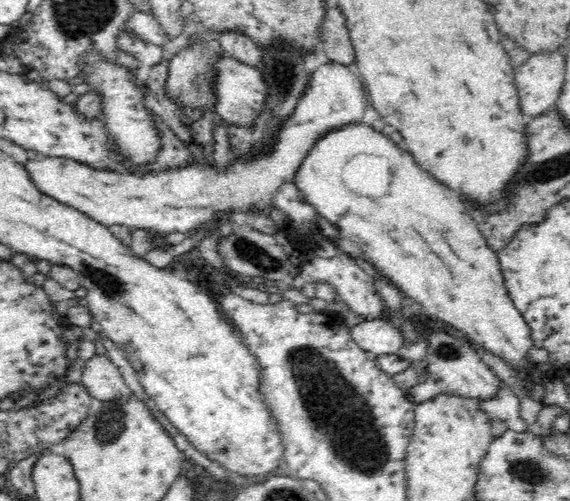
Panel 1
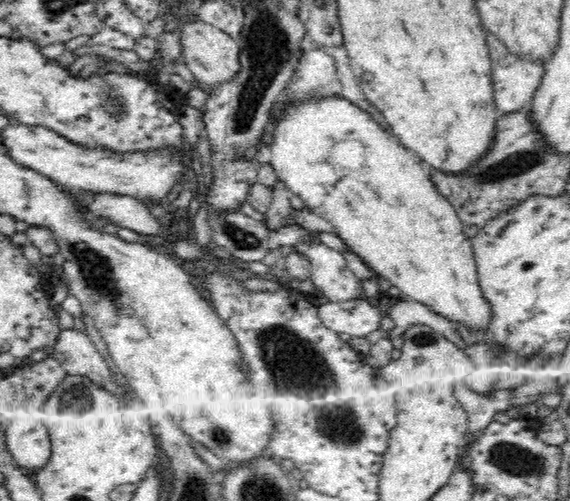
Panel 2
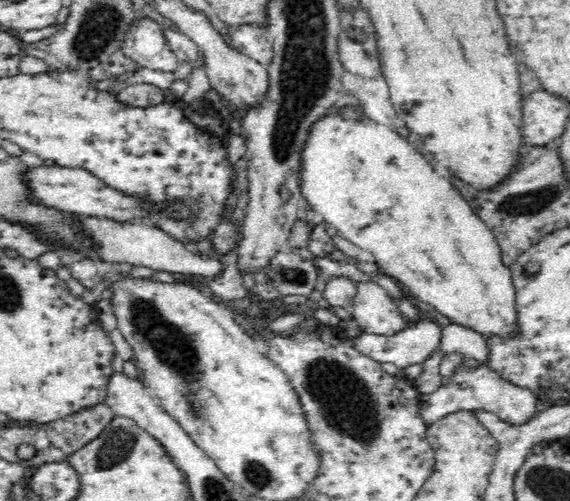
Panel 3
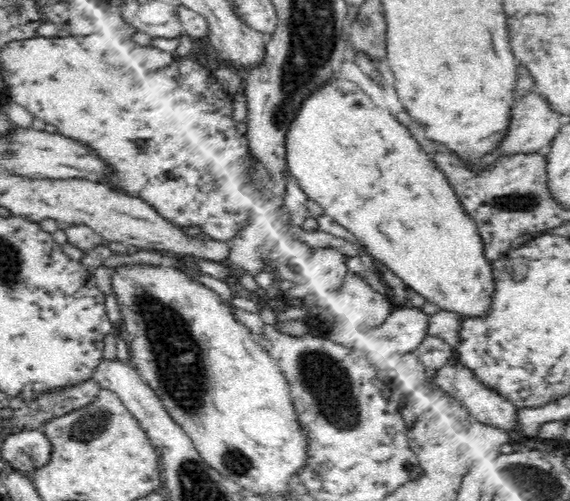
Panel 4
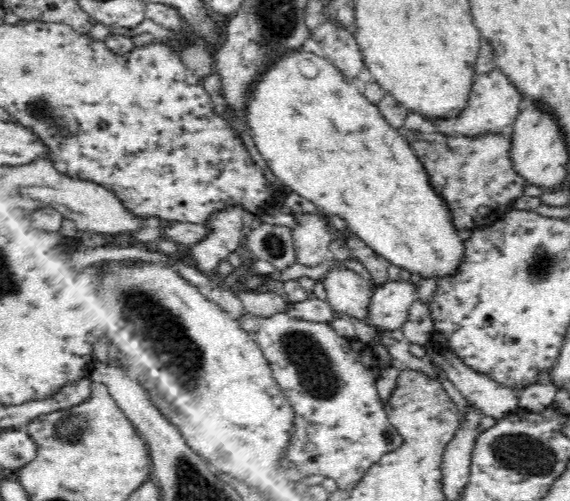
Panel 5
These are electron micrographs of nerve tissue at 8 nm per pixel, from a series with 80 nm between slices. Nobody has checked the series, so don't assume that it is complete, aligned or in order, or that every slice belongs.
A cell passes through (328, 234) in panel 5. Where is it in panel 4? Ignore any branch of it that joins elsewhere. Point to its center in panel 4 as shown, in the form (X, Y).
(329, 267)

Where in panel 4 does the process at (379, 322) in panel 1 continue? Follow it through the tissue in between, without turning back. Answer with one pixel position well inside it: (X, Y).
(403, 331)

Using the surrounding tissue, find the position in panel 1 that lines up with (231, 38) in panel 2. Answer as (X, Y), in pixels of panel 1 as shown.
(248, 62)

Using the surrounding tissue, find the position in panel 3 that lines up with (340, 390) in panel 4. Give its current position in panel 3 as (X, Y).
(358, 398)

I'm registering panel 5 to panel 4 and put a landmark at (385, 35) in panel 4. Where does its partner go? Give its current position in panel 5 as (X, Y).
(349, 14)

